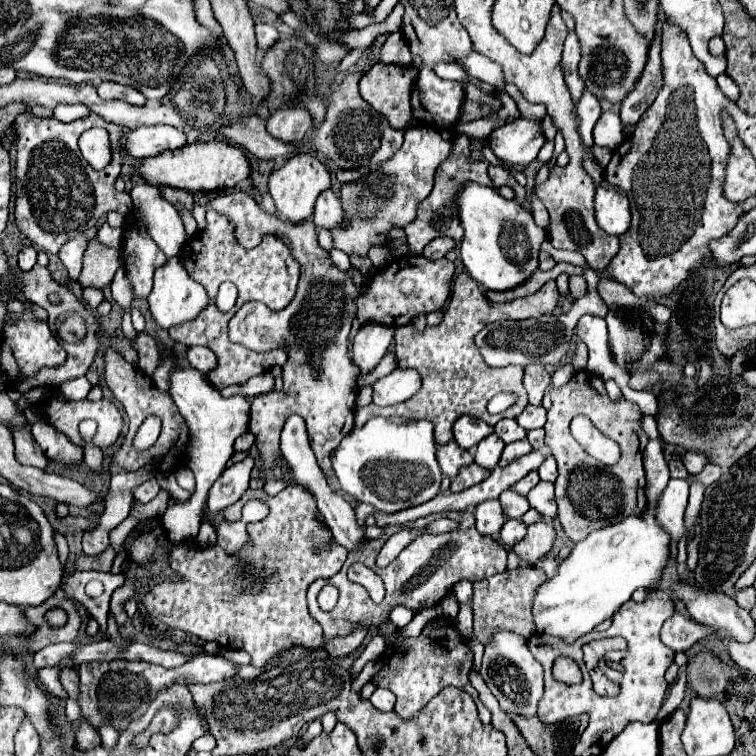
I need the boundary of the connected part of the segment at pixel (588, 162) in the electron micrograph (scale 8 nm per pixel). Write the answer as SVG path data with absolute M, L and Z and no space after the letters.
M592 158L584 159L583 167L593 179L595 186L604 180L603 169Z

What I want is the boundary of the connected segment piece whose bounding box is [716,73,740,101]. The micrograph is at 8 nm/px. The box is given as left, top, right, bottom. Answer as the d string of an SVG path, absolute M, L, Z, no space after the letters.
M726 73L719 75L716 78L716 81L720 89L727 97L729 97L729 99L732 101L737 101L740 95L739 87Z

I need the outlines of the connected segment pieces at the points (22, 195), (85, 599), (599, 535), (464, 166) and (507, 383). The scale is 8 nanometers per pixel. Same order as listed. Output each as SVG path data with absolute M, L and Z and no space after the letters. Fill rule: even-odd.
M23 113L15 119L15 129L17 129L17 201L15 201L15 221L17 227L21 229L21 233L35 243L37 247L57 255L61 245L67 243L69 239L73 239L75 235L79 235L85 229L91 229L105 213L109 211L117 211L121 215L127 215L133 207L131 197L127 193L119 193L115 191L115 179L121 171L121 137L123 137L123 127L105 121L103 117L91 113L85 119L77 119L73 123L61 123L53 117L35 117L31 113ZM91 127L103 127L109 133L109 141L111 141L111 163L101 169L101 171L93 171L89 167L89 163L85 163L85 159L81 157L81 151L77 147L79 135Z
M77 571L73 575L65 573L61 589L85 605L89 615L99 623L99 633L107 637L107 615L111 593L125 583L123 573L103 573L103 571Z
M653 417L643 419L645 433L649 435L647 449L643 453L643 467L647 475L647 509L641 515L631 515L621 523L613 523L599 531L593 531L587 539L579 541L571 555L559 563L559 573L545 581L535 595L533 617L539 633L563 637L573 643L577 637L593 631L595 625L613 617L615 611L631 599L639 587L651 587L665 571L669 561L671 535L655 519L657 499L670 479L668 463L663 452L663 437L657 431Z
M455 135L455 139L453 139L453 155L447 161L441 163L441 167L435 173L435 187L433 187L431 195L425 197L419 203L415 221L405 227L411 253L421 253L423 247L429 241L433 241L435 237L451 237L457 243L463 239L463 227L461 227L461 223L457 219L457 203L453 203L453 199L457 199L457 187L463 187L465 183L481 183L481 185L493 187L493 183L491 183L491 179L487 175L487 165L489 163L487 161L469 163L467 161L467 153L469 153L469 137Z
M461 273L455 279L453 295L449 301L449 307L445 311L445 317L439 325L427 327L425 331L417 331L413 325L405 325L395 329L395 349L397 349L397 363L399 367L413 367L421 373L423 385L417 395L413 395L409 401L391 405L391 407L377 407L375 403L367 407L359 407L355 411L355 427L363 427L365 421L371 417L403 417L403 419L427 419L437 427L437 445L445 445L453 439L453 423L461 415L479 417L487 421L489 425L495 425L497 421L505 417L519 417L521 411L527 407L527 393L523 387L523 369L517 365L509 365L505 369L493 369L485 365L481 359L481 353L477 351L473 337L491 321L499 319L531 319L537 315L549 315L559 301L559 291L555 281L545 283L537 293L515 299L513 303L491 303L479 289L479 283L473 281L469 275ZM497 393L517 393L519 401L511 409L491 415L487 411L487 403Z

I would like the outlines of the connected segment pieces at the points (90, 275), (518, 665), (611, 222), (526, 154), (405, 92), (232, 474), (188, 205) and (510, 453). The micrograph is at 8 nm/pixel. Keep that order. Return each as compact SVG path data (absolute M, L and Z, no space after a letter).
M97 239L89 241L89 249L83 257L83 271L77 279L81 287L103 289L113 281L115 271L121 267L121 251L101 245Z
M499 631L491 635L489 643L485 643L485 653L479 669L483 681L497 697L501 709L509 715L525 715L533 717L537 711L537 703L543 697L543 667L535 661L531 651L527 649L525 637L509 631Z
M603 181L595 193L595 219L605 233L623 235L631 223L627 195Z
M519 117L515 123L503 125L489 135L489 147L507 165L529 165L537 159L543 145L545 133L537 117Z
M375 63L373 69L369 73L363 75L359 89L361 89L361 97L373 107L377 109L381 115L385 115L391 123L393 129L405 129L411 125L411 91L413 91L413 83L419 75L419 67L411 65L411 67L397 67L397 65L385 65L385 63Z
M247 457L221 473L221 477L209 489L209 499L207 499L207 511L209 511L207 517L209 519L215 517L225 507L229 507L231 503L237 503L241 499L241 495L247 489L247 479L249 479L253 465L255 465L255 459Z
M161 187L159 193L161 193L163 199L167 199L179 211L179 215L181 215L183 209L193 211L195 199L193 199L193 195L189 191L181 191L181 189L173 189L173 187Z
M527 439L513 441L513 443L505 445L503 455L501 455L501 459L499 459L499 467L507 467L513 459L517 459L517 457L521 457L521 455L529 453L529 451L533 451L533 447L529 445L529 441L527 441Z

